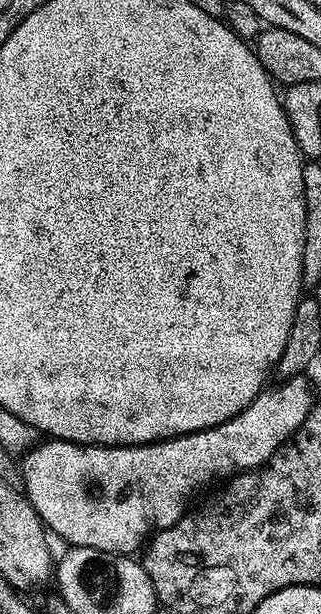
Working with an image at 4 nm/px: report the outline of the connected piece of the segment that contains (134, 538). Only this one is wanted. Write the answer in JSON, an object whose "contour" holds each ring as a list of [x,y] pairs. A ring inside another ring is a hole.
{"contour":[[[291,378],[278,382],[278,387],[270,386],[262,391],[260,395],[256,395],[251,401],[251,405],[247,405],[247,409],[243,409],[239,414],[233,415],[231,421],[227,421],[223,425],[215,425],[211,429],[203,429],[202,431],[192,431],[189,435],[176,435],[174,439],[161,439],[157,443],[138,443],[136,447],[86,447],[84,443],[68,443],[62,439],[49,439],[48,441],[41,441],[45,442],[41,444],[38,442],[36,445],[29,447],[19,459],[21,460],[22,483],[20,483],[20,486],[23,488],[23,494],[28,499],[29,504],[35,509],[37,516],[41,518],[41,522],[45,524],[46,528],[54,536],[57,534],[65,542],[65,545],[99,549],[103,553],[111,553],[112,555],[132,556],[146,546],[147,540],[154,532],[160,528],[175,525],[185,516],[186,510],[190,506],[189,498],[196,491],[203,490],[208,483],[213,483],[216,479],[225,481],[242,471],[254,471],[256,467],[262,467],[277,452],[278,448],[293,435],[295,430],[293,406],[297,403],[297,382],[296,378]]]}

